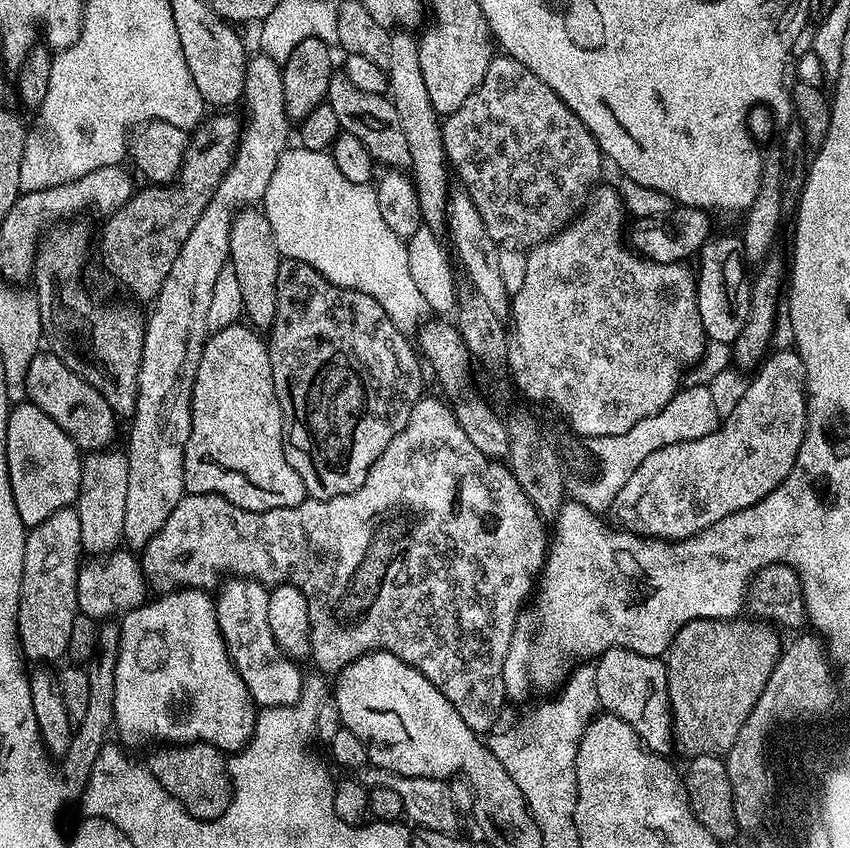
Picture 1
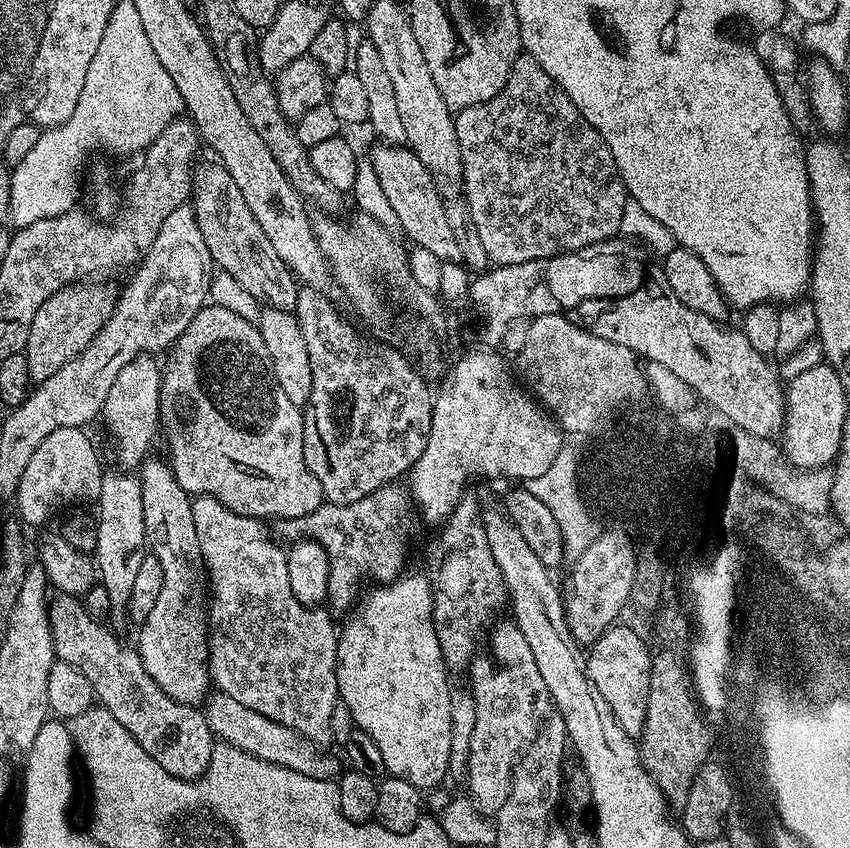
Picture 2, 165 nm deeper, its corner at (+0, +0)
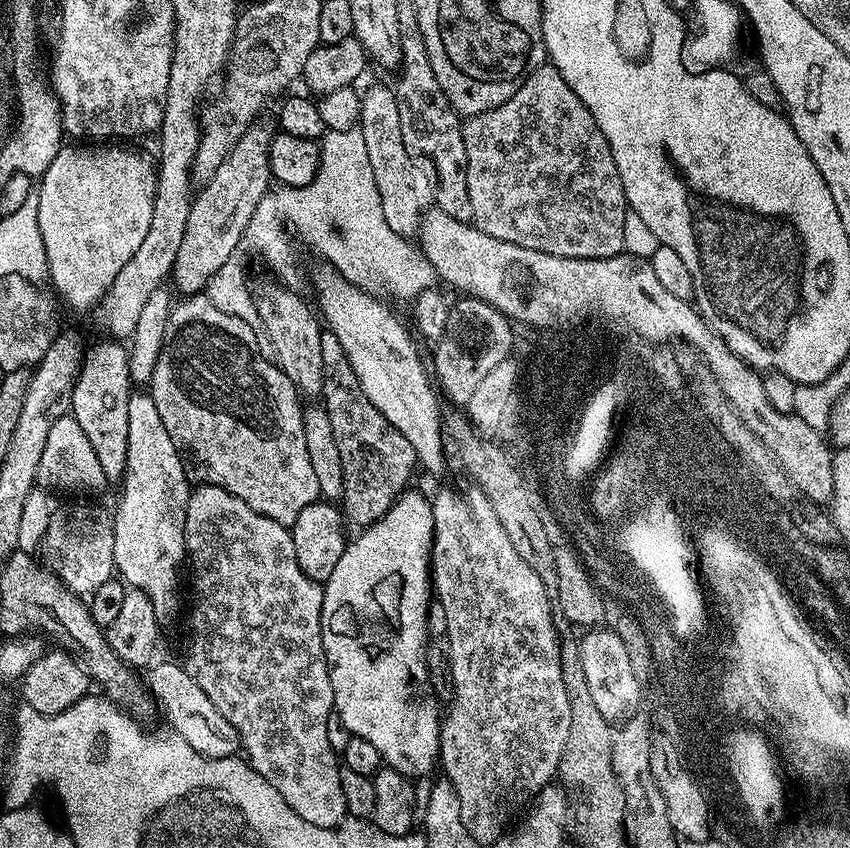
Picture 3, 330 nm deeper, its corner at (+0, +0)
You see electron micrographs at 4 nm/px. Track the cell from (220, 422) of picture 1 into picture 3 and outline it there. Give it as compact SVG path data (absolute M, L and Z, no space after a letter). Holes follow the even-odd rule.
M192 294L181 300L184 301L176 309L173 307L168 313L165 342L161 354L158 355L157 366L154 368L150 381L150 395L154 398L154 406L158 406L162 426L166 426L166 434L170 434L170 442L174 442L174 446L180 453L188 454L188 451L192 451L193 458L200 463L201 470L208 475L205 476L207 483L234 494L234 498L242 498L242 502L246 502L246 506L250 506L250 510L258 510L258 514L262 514L279 524L290 526L298 518L298 514L303 508L315 504L321 499L318 477L314 475L310 454L306 450L304 408L302 403L300 404L300 400L302 401L301 393L296 391L290 378L286 378L286 374L275 362L267 355L264 357L260 353L261 341L258 339L257 329L253 325L248 324L242 318L234 318L234 314L226 314L226 310L214 306L211 295Z

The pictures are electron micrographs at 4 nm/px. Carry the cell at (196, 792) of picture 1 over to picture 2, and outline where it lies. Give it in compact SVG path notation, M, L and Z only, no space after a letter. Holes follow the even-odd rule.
M61 594L49 603L50 634L57 660L78 666L90 678L99 707L110 710L116 724L130 734L133 745L146 750L166 774L183 780L203 776L214 747L214 737L203 711L197 705L172 700L146 674L139 651L135 647L127 648L108 630L107 623L99 624L83 603L81 597Z

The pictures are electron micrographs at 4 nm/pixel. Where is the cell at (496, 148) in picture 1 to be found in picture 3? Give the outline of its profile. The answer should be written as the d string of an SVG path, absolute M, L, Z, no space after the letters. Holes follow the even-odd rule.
M545 62L526 78L526 82L502 106L494 106L494 110L486 110L477 116L469 116L463 121L464 141L466 142L466 182L470 186L470 206L474 224L493 238L504 242L517 243L533 250L545 251L546 254L562 255L566 258L602 259L618 256L624 252L623 231L625 229L626 214L629 210L628 199L622 186L622 178L618 178L618 166L614 166L614 154L602 134L598 130L598 122L586 110L582 98L570 90L566 78L558 74L558 70L550 62Z

